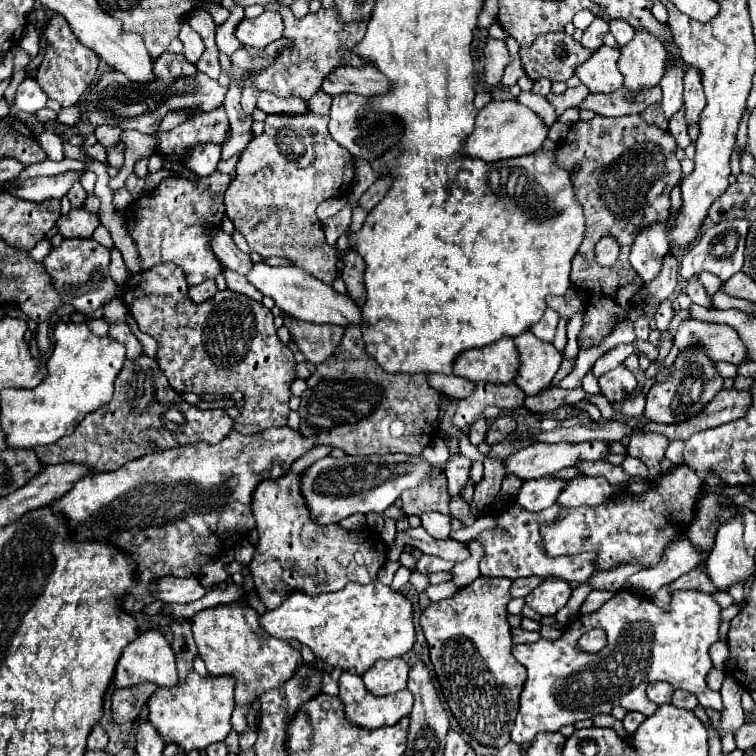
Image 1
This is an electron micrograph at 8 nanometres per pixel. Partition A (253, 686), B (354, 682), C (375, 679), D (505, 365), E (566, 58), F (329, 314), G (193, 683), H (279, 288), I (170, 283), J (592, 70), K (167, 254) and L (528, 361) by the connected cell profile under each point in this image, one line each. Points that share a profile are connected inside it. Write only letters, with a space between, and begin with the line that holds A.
A
B
C
D
E
F H
G
I
J
K
L

